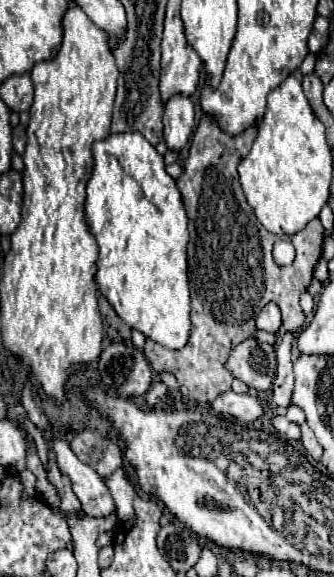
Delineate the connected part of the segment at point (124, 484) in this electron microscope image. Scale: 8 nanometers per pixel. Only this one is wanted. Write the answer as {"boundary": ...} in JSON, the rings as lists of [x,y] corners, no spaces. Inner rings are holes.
{"boundary":[[[118,467],[118,471],[114,471],[114,475],[110,475],[110,479],[102,479],[108,487],[108,491],[112,493],[112,499],[116,506],[116,514],[120,521],[126,521],[130,517],[134,517],[134,507],[132,507],[132,499],[136,495],[136,489],[132,485],[132,481],[126,475],[124,467]]]}

